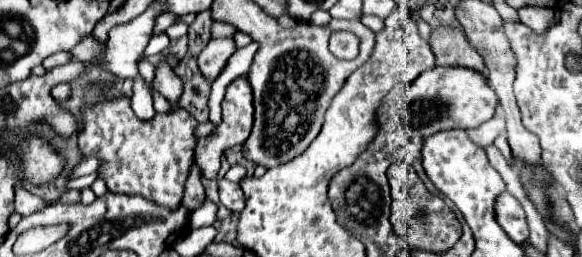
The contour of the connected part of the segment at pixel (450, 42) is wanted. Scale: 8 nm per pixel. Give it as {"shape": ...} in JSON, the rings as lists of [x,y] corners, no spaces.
{"shape":[[[439,26],[431,30],[429,46],[435,54],[437,66],[469,66],[475,70],[481,70],[481,56],[473,46],[469,46],[465,34],[459,28],[453,26]]]}

